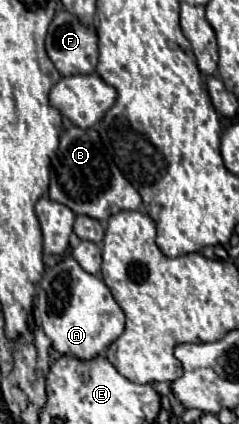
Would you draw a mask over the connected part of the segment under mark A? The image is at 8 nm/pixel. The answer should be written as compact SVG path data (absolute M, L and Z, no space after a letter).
M66 258L54 268L46 268L36 284L34 306L42 330L52 340L54 350L82 362L100 356L124 332L124 312L114 302L108 286L98 276L84 272L74 258Z

